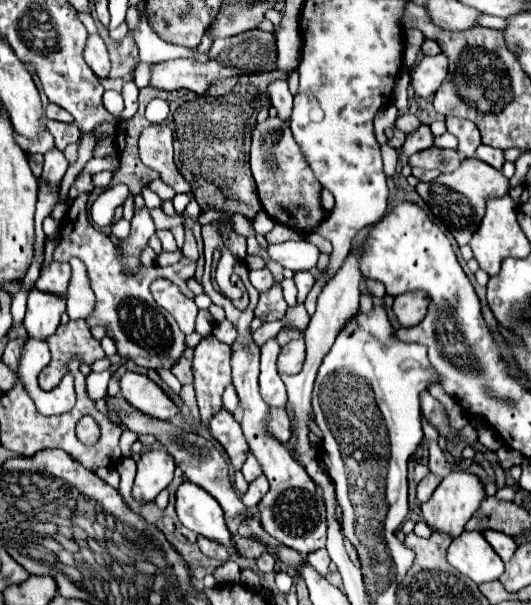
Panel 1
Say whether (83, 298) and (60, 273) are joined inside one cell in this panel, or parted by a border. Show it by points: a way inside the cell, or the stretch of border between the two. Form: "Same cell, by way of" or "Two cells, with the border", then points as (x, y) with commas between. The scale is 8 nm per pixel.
Two cells, with the border (65, 297), (67, 294), (67, 287), (71, 278), (71, 266), (69, 261)

